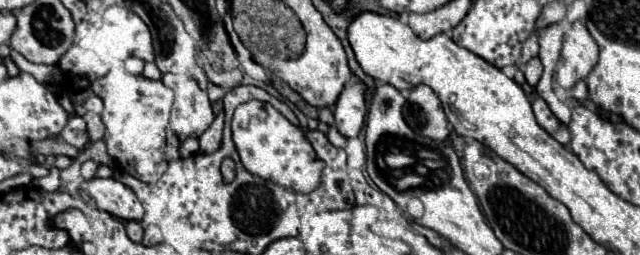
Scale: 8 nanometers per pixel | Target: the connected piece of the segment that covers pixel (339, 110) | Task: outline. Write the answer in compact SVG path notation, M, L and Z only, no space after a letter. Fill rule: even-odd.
M353 76L347 82L341 98L333 106L335 128L345 138L357 138L363 128L363 122L365 122L363 92L365 92L365 84L357 76Z

